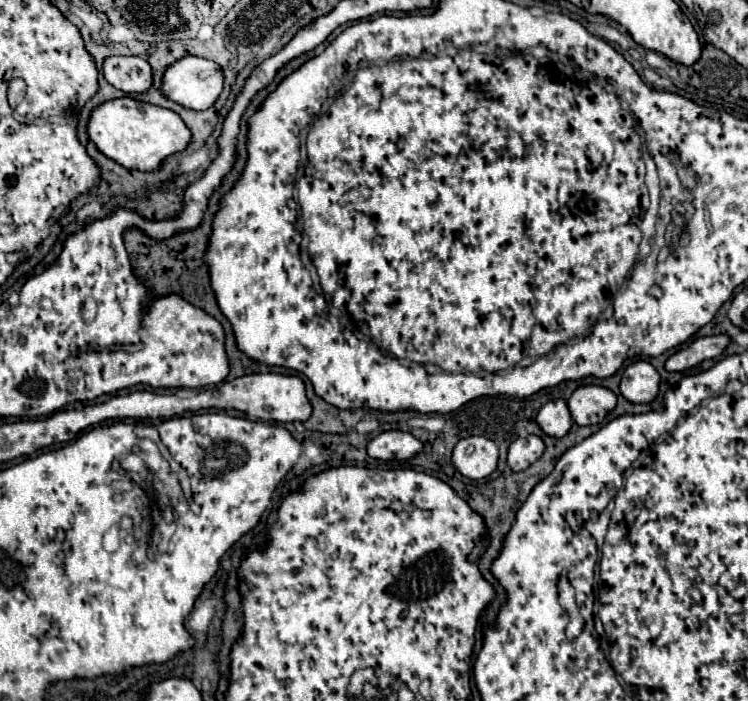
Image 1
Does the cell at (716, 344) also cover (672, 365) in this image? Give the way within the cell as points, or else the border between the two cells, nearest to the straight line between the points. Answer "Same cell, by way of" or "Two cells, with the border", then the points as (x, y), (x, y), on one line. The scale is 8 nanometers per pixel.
Same cell, by way of (691, 350)

